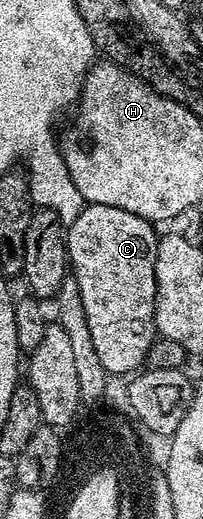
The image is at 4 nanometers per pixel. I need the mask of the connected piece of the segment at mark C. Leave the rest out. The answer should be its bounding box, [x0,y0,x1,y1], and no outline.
[66,203,158,376]

